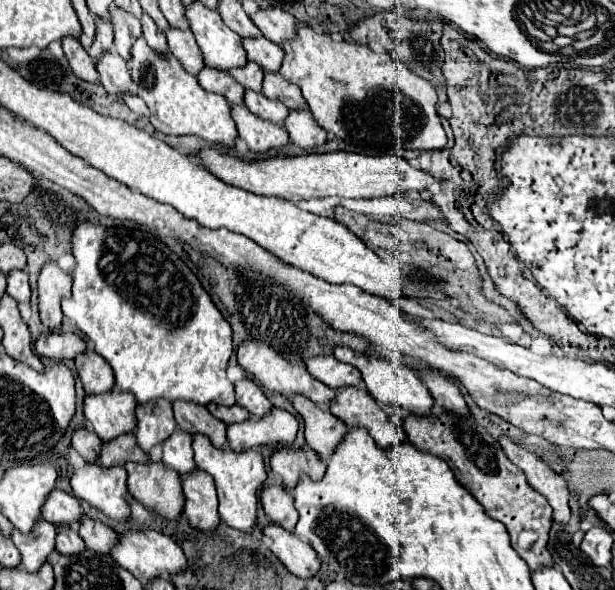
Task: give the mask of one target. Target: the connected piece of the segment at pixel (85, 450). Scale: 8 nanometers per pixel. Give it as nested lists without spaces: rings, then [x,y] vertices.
[[[84,428],[76,430],[72,436],[72,446],[88,464],[98,464],[102,440],[98,440],[98,436],[94,436],[94,432],[84,430]]]

